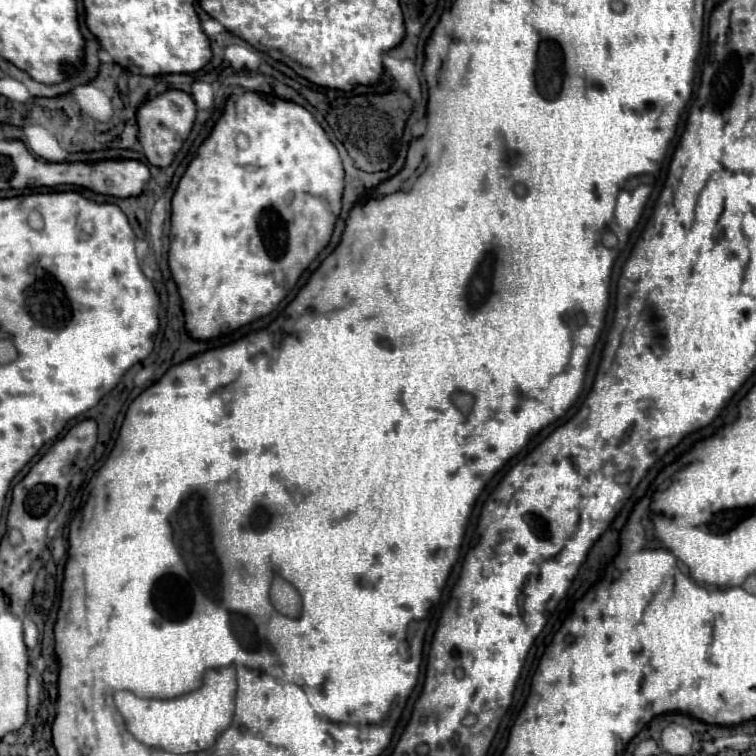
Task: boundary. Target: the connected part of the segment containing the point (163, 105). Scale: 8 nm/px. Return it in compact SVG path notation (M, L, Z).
M165 90L155 100L149 100L139 106L137 110L137 124L139 124L139 142L143 146L143 154L149 164L157 168L167 168L177 152L181 150L183 142L189 138L193 124L195 124L195 102L187 92L181 90Z

